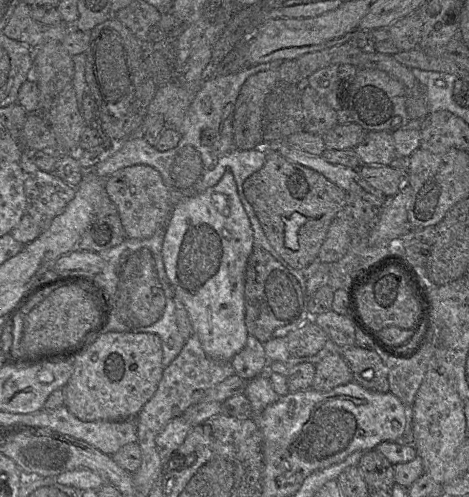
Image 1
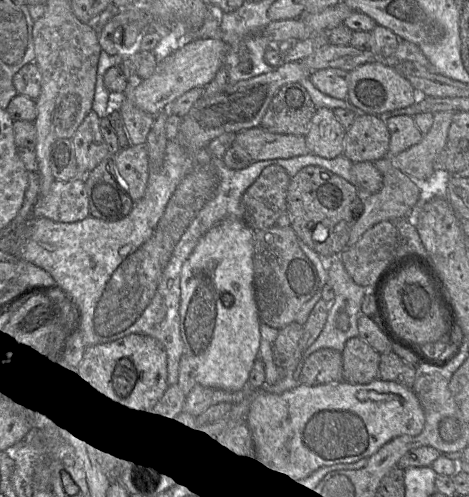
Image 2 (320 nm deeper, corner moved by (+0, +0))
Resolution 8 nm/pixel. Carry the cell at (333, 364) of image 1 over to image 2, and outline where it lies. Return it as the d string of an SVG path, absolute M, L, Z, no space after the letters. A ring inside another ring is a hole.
M359 336L347 340L341 355L343 381L367 384L378 378L380 354Z

